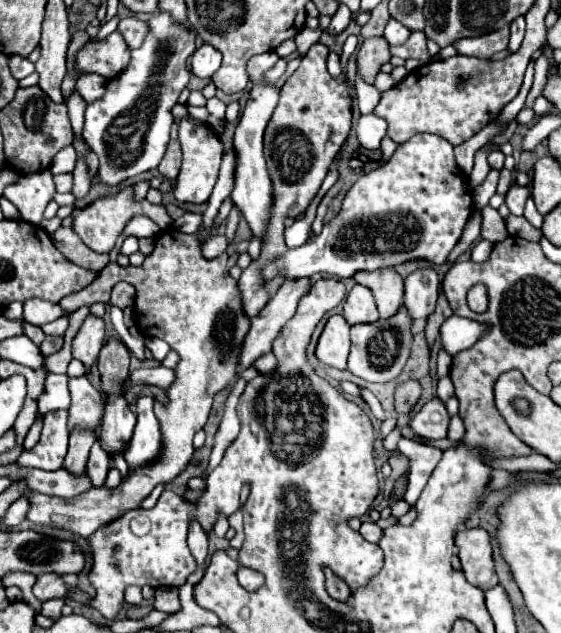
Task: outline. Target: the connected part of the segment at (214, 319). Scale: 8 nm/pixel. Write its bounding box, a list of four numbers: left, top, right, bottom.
[24,229,250,537]

